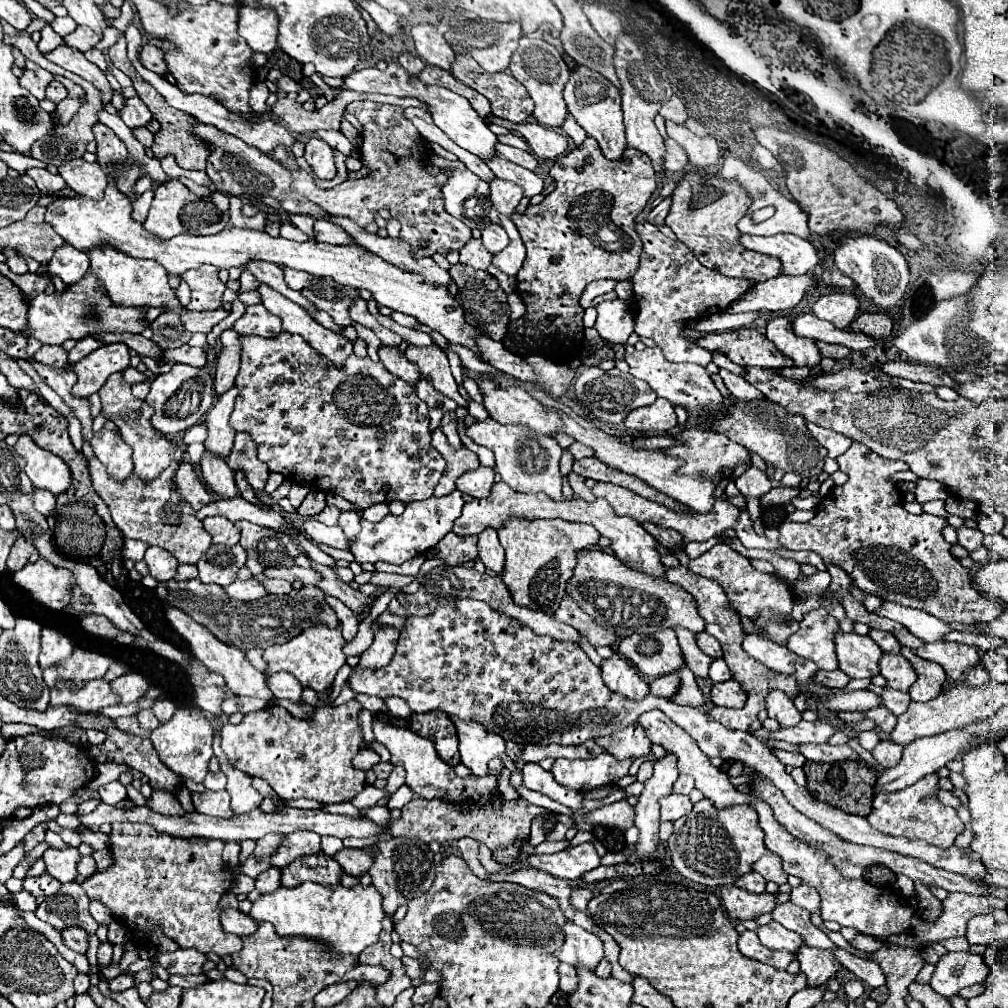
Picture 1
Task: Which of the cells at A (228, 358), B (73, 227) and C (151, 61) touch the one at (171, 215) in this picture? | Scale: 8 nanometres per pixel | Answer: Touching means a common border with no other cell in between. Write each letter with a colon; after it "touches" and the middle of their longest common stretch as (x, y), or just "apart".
A: apart
B: touches (180, 234)
C: apart

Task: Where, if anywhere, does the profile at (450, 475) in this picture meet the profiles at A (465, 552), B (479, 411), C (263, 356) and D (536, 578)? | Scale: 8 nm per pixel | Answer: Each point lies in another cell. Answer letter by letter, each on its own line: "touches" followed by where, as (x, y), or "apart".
A: apart
B: apart
C: touches (442, 457)
D: apart

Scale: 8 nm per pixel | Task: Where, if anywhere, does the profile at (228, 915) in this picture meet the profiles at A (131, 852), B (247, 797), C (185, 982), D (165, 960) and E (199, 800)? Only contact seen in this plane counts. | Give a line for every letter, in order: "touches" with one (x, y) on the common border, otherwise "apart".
A: touches (223, 929)
B: apart
C: apart
D: apart
E: apart

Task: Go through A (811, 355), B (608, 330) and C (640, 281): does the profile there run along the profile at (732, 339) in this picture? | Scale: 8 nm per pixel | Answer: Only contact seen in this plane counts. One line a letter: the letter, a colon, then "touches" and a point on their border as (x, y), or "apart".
A: touches (778, 349)
B: apart
C: touches (702, 347)

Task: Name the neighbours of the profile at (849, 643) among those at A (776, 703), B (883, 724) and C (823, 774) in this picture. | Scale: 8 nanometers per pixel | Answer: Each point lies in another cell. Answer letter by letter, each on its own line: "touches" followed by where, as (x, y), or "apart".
A: apart
B: apart
C: apart

